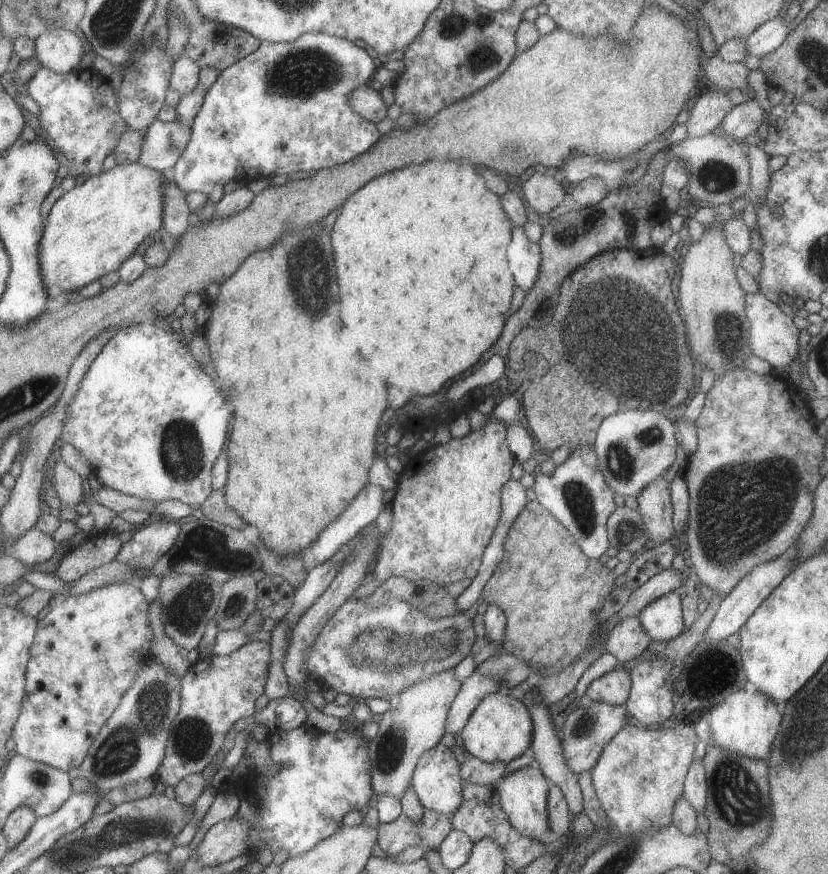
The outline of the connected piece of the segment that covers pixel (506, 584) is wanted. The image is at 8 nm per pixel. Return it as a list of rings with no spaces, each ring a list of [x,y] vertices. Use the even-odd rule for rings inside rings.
[[[537,500],[527,501],[507,534],[504,550],[504,558],[483,588],[481,600],[503,608],[507,618],[504,651],[524,660],[532,670],[541,671],[546,678],[557,675],[601,642],[605,628],[599,612],[616,584],[616,576],[598,559],[588,558],[570,531]]]

